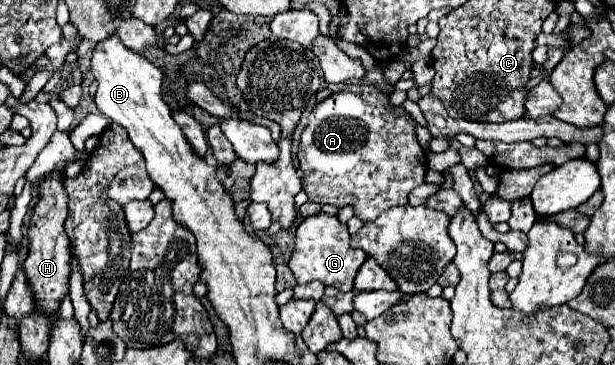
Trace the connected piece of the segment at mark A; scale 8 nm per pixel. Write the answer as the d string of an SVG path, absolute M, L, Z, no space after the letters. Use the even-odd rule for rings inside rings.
M351 83L341 91L335 91L311 111L309 123L303 131L303 141L299 143L297 161L309 201L329 203L335 207L353 205L357 217L365 223L375 221L385 209L407 205L409 193L423 183L427 171L425 151L415 137L415 121L411 115L401 107L391 107L387 95L377 87L359 83Z

